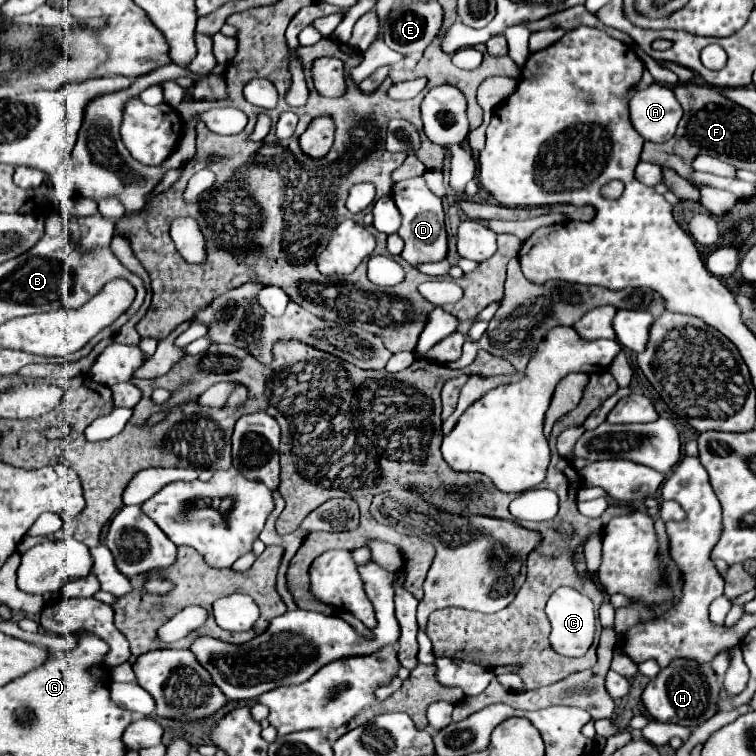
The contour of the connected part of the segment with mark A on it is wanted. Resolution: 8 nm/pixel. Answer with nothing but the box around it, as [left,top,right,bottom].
[629,84,683,142]

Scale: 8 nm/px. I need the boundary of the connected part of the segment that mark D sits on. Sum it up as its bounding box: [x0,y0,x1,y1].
[393,178,447,268]

